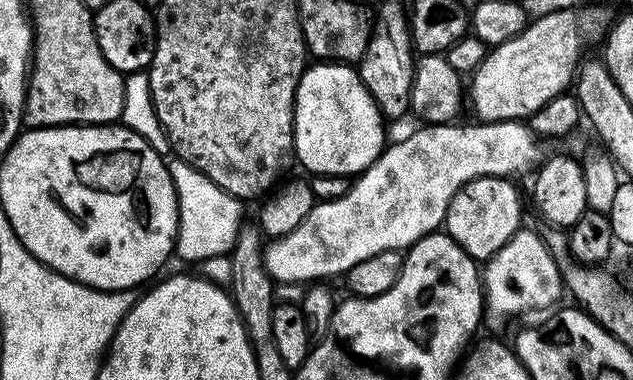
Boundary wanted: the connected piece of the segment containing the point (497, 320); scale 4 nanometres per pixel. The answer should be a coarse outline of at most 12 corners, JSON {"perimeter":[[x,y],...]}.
{"perimeter":[[521,228],[482,270],[486,318],[561,301],[561,263]]}

